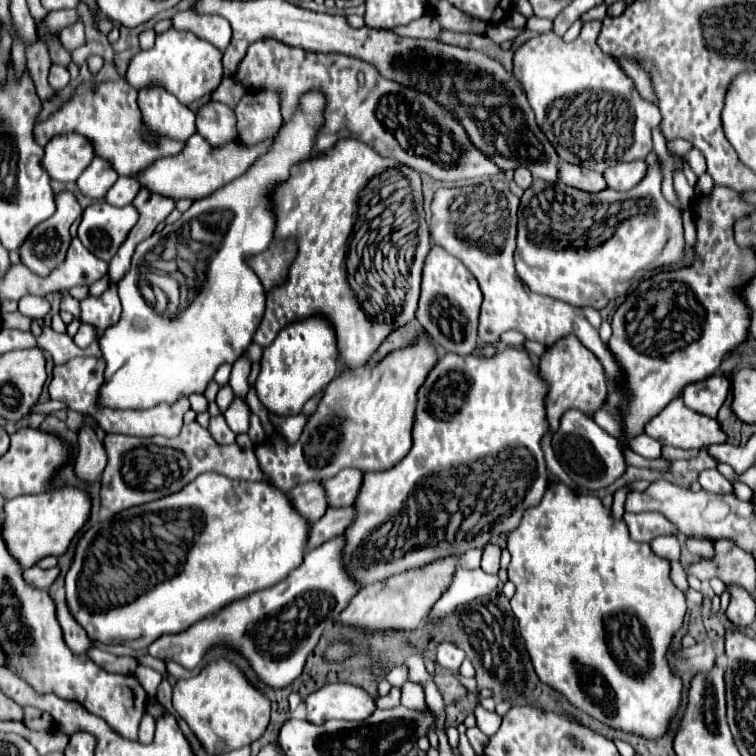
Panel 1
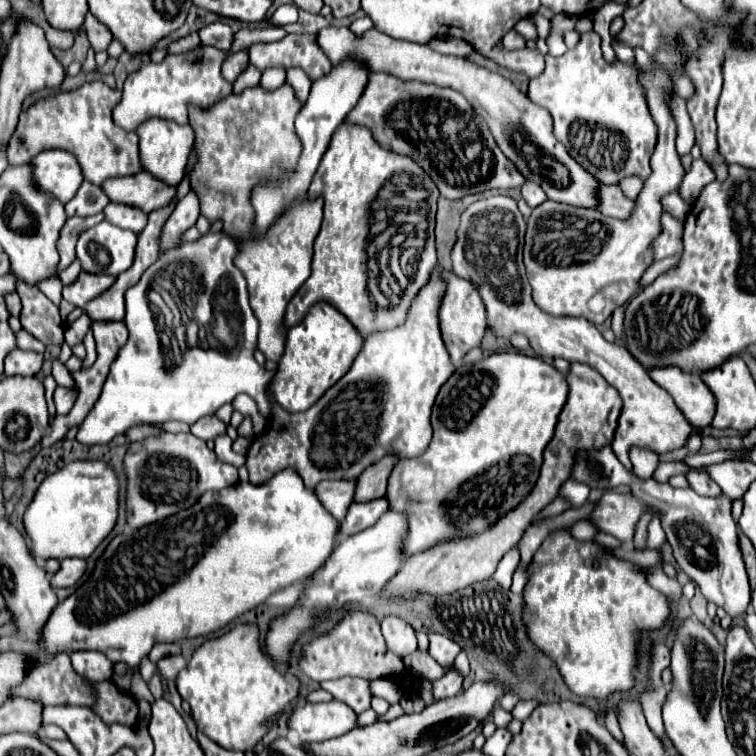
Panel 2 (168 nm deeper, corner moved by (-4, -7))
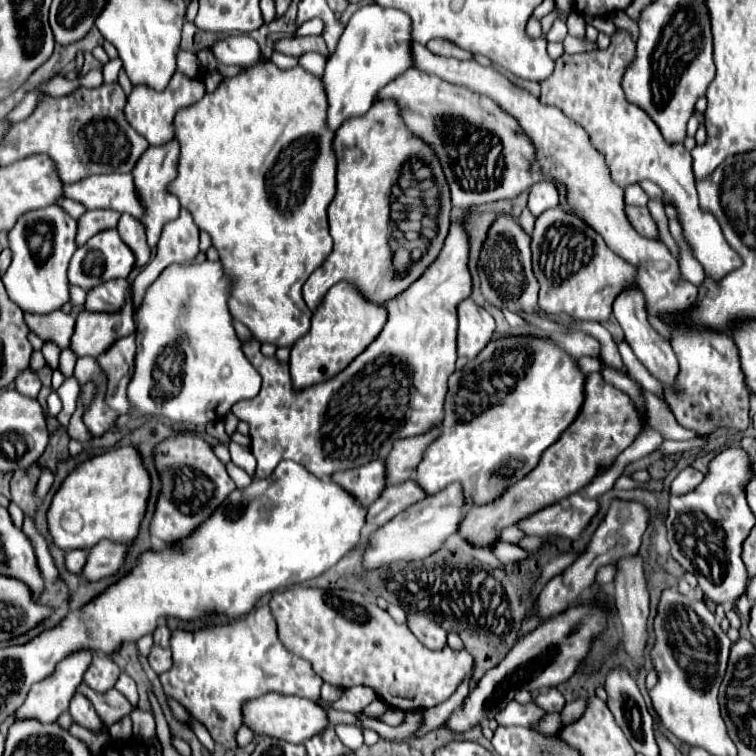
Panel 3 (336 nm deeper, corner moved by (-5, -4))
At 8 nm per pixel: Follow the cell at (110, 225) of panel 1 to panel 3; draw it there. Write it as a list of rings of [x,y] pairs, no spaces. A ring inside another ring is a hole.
[[[106,229],[102,233],[96,233],[86,245],[78,247],[78,253],[74,253],[72,261],[70,261],[70,283],[82,287],[84,291],[94,289],[96,285],[102,285],[110,279],[126,279],[130,275],[134,267],[134,255],[130,253],[130,249],[126,249],[126,245],[122,245],[122,239],[118,237],[116,229]]]

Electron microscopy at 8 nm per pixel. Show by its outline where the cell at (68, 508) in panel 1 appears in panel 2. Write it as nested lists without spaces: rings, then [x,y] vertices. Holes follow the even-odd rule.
[[[71,462],[55,474],[47,476],[39,486],[35,498],[23,514],[23,526],[31,540],[31,556],[35,560],[65,560],[65,558],[87,558],[99,542],[113,530],[117,518],[117,490],[119,482],[113,468],[105,462]]]

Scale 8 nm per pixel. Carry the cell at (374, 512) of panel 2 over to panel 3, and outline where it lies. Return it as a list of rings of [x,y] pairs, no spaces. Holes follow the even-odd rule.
[[[414,479],[402,485],[392,485],[386,489],[386,493],[382,493],[382,497],[374,505],[370,505],[366,521],[374,525],[384,525],[422,497],[426,497],[426,493]]]

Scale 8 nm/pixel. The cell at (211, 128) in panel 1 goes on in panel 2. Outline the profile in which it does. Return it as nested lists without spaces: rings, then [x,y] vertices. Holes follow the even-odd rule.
[[[189,190],[189,194],[177,202],[177,208],[173,210],[173,214],[165,224],[165,234],[161,238],[163,250],[181,244],[179,236],[197,222],[197,216],[199,216],[199,198],[193,190]]]

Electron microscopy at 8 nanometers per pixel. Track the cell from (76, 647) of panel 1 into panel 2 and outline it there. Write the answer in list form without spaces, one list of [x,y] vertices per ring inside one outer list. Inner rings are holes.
[[[69,652],[71,664],[79,676],[85,676],[93,682],[111,680],[113,662],[101,652]]]

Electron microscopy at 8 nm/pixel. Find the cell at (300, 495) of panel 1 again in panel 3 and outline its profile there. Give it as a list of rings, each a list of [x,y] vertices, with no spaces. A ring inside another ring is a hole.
[[[386,459],[370,461],[370,465],[362,465],[362,469],[334,473],[332,481],[338,481],[348,493],[354,493],[362,507],[370,507],[386,489]]]

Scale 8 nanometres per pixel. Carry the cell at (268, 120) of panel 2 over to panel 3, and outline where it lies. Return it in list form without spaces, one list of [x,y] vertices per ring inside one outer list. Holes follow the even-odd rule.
[[[262,61],[262,63],[258,63],[254,69],[244,69],[236,77],[222,79],[222,83],[214,93],[206,93],[194,107],[180,109],[176,113],[174,137],[180,143],[180,159],[178,159],[178,175],[168,185],[168,191],[180,199],[180,205],[192,215],[196,227],[210,235],[212,247],[218,251],[220,263],[226,269],[226,275],[230,277],[230,299],[228,299],[230,315],[242,321],[260,343],[292,347],[304,333],[310,331],[310,319],[312,319],[312,311],[306,307],[302,299],[302,285],[312,275],[312,271],[318,269],[318,265],[322,265],[322,261],[328,257],[332,249],[326,209],[336,191],[336,155],[332,149],[334,131],[330,131],[326,125],[328,101],[326,101],[326,89],[322,85],[322,77],[308,73],[300,65],[292,69],[278,69],[272,61]]]

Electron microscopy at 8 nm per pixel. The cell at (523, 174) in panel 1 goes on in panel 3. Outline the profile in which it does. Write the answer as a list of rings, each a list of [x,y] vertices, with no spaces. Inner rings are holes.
[[[538,183],[530,189],[530,199],[528,199],[528,209],[532,211],[534,217],[542,215],[546,209],[558,207],[558,191],[552,183]]]

